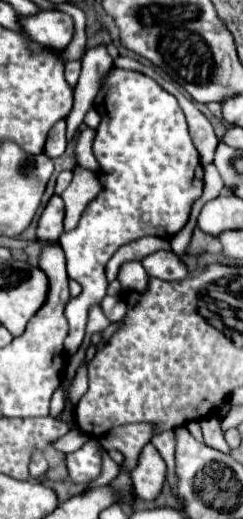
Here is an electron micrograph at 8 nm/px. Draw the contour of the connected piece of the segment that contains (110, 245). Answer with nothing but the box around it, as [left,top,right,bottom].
[59,69,203,355]

